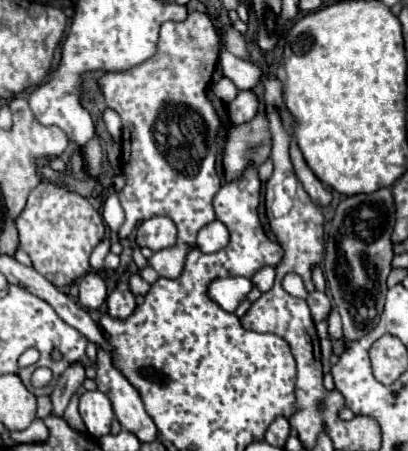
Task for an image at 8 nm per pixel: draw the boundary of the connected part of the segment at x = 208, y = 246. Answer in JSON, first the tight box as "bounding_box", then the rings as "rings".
{"bounding_box":[196,220,228,252],"rings":[[[220,220],[206,224],[196,238],[196,246],[202,252],[218,252],[228,244],[228,230]]]}

